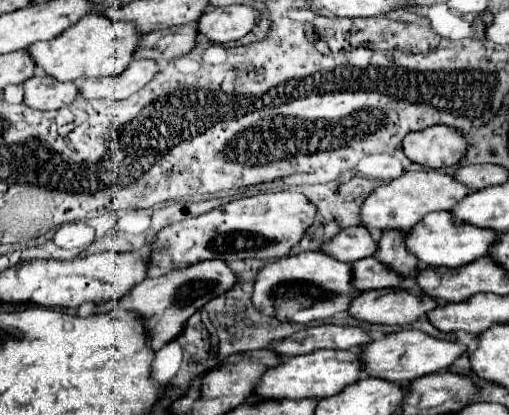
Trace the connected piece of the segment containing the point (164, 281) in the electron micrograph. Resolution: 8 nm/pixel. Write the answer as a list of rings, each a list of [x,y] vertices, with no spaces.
[[[205,260],[187,268],[177,268],[161,276],[149,276],[141,284],[137,284],[129,296],[121,298],[119,302],[97,304],[95,312],[109,312],[113,306],[139,312],[141,318],[145,320],[145,326],[149,328],[147,334],[149,346],[153,350],[161,350],[169,340],[179,336],[179,332],[183,330],[185,322],[193,316],[193,312],[203,308],[209,300],[225,294],[225,290],[231,290],[235,284],[237,284],[237,274],[223,260]]]

